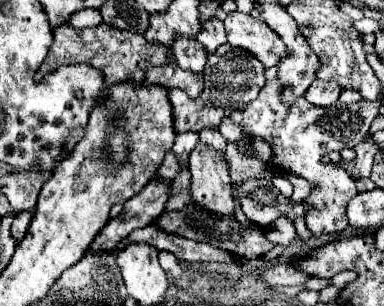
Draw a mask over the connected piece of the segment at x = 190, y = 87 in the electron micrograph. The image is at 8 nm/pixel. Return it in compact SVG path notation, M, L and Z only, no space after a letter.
M174 60L160 64L160 66L150 66L146 70L146 82L150 84L162 84L166 88L182 88L190 98L200 96L202 92L202 80L198 80L198 76L194 76L194 72L186 72L182 68L178 68L178 64Z

